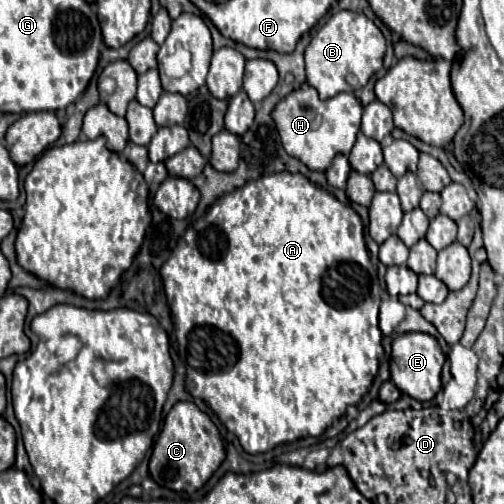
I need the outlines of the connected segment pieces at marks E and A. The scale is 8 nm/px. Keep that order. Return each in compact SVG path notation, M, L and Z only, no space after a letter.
M403 333L393 341L391 353L391 381L399 391L407 393L417 401L431 401L441 391L441 369L445 363L445 353L435 337L429 333Z
M281 171L273 175L263 175L219 197L219 201L215 201L209 211L199 221L195 221L179 239L179 245L161 267L161 277L173 315L173 333L179 341L179 353L185 353L185 387L193 397L201 397L203 401L207 401L207 405L217 413L221 423L237 435L241 447L247 453L265 453L281 443L291 443L301 437L323 435L333 419L343 417L349 405L357 405L361 401L379 371L379 357L383 357L385 353L381 345L383 335L377 323L381 287L377 279L377 269L369 259L361 217L351 207L339 203L337 197L333 197L323 187L317 187L301 173Z

